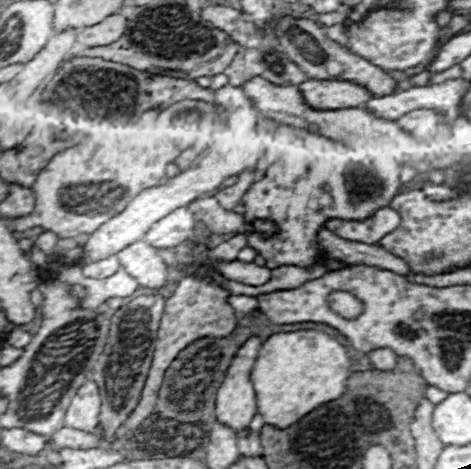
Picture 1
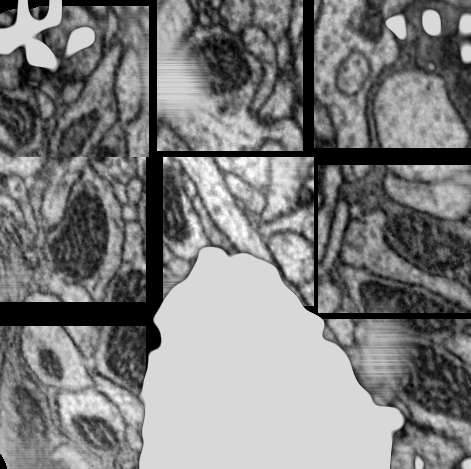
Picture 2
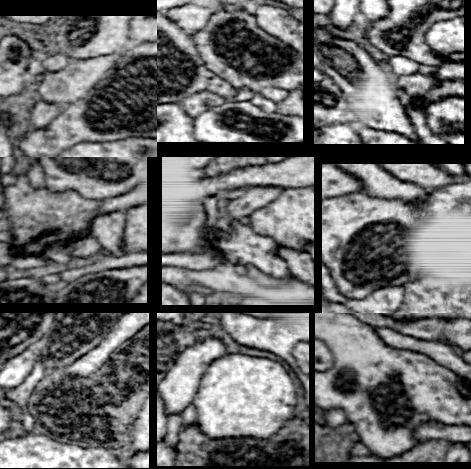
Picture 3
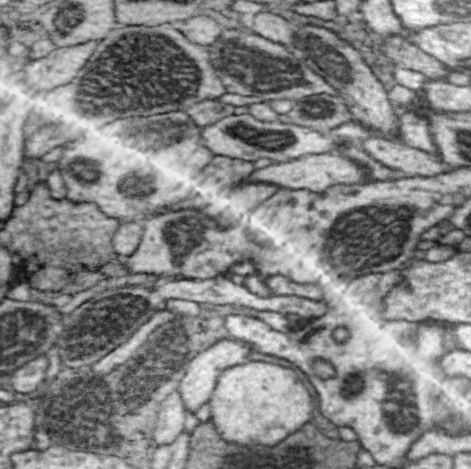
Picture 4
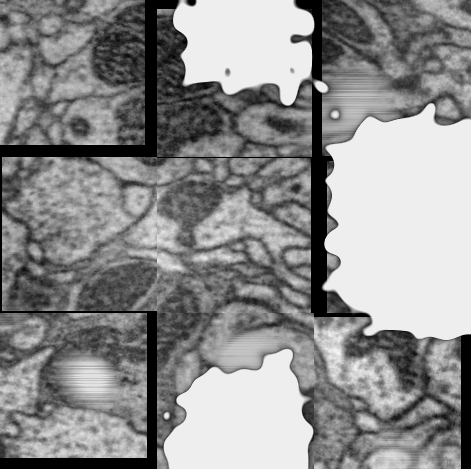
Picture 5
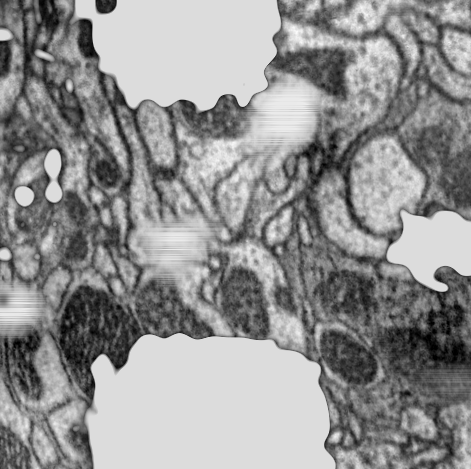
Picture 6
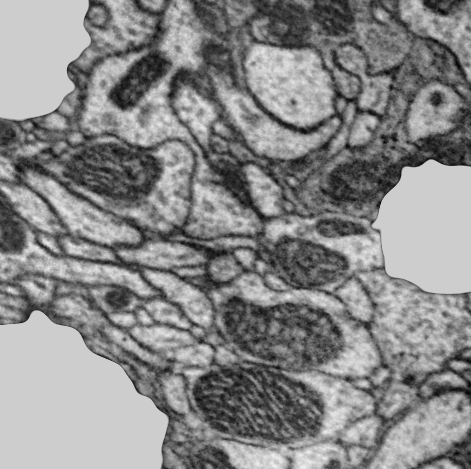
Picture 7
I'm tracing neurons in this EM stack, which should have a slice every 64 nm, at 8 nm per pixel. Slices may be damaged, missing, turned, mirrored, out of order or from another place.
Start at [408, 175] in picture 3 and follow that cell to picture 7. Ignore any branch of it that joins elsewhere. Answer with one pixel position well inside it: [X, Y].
[26, 203]

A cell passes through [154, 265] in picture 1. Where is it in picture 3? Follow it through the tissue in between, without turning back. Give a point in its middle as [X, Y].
[108, 229]

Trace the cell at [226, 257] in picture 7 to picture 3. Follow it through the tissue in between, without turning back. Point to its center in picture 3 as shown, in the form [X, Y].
[226, 163]

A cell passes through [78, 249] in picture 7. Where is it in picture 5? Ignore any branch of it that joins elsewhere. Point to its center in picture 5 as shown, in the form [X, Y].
[262, 123]

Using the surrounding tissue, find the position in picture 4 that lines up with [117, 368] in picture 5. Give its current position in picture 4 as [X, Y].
[112, 412]

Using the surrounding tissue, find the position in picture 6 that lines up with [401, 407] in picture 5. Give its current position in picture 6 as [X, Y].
[398, 44]

